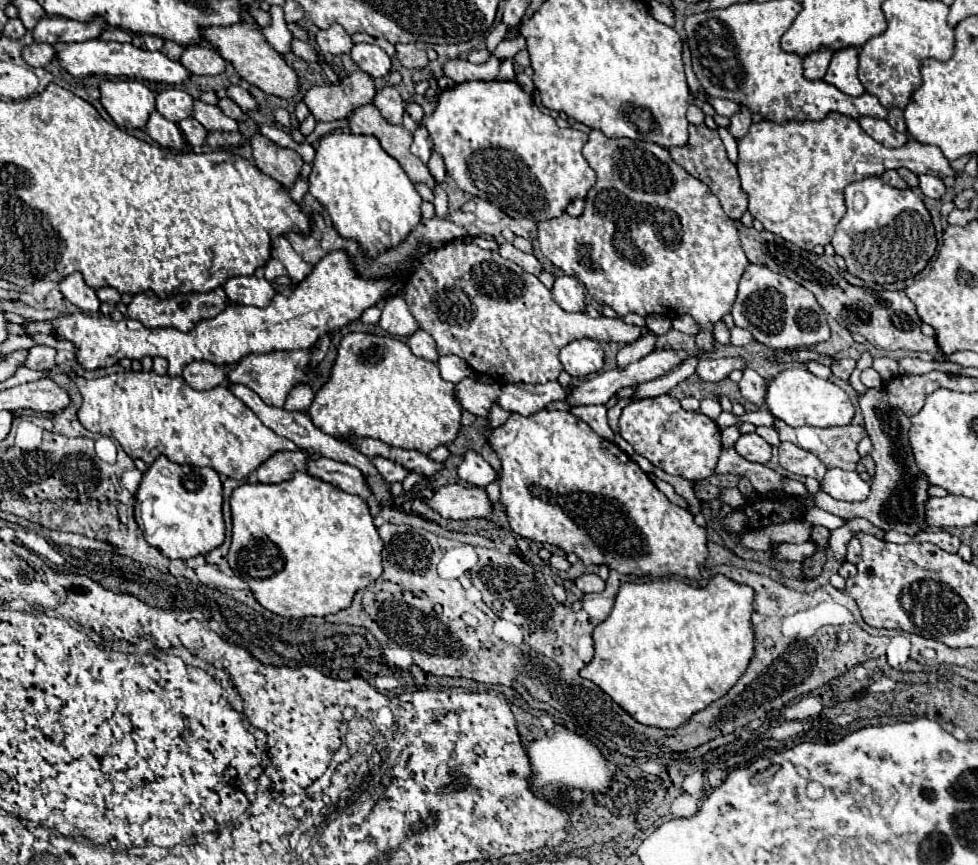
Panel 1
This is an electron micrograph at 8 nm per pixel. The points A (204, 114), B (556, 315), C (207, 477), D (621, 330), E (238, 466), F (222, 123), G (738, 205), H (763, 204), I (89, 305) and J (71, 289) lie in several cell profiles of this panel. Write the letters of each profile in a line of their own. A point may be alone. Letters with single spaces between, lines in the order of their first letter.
A F
B D
C
E
G
H
I J

